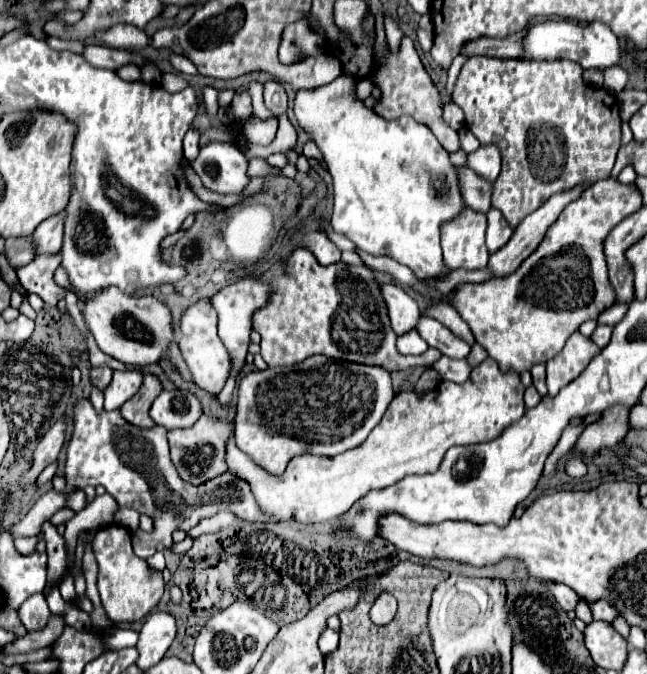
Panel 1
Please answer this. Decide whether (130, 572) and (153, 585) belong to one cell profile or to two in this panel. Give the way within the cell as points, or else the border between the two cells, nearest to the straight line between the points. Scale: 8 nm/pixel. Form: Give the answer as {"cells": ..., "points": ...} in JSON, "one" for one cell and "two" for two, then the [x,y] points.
{"cells":"one","points":[[144,577]]}

